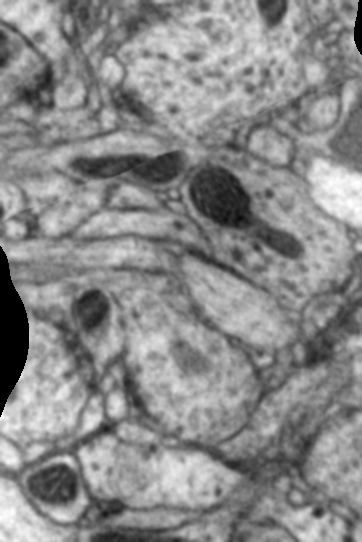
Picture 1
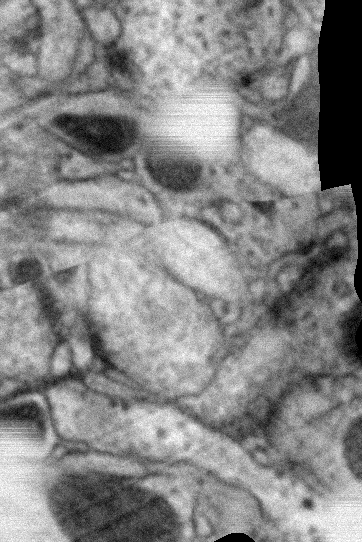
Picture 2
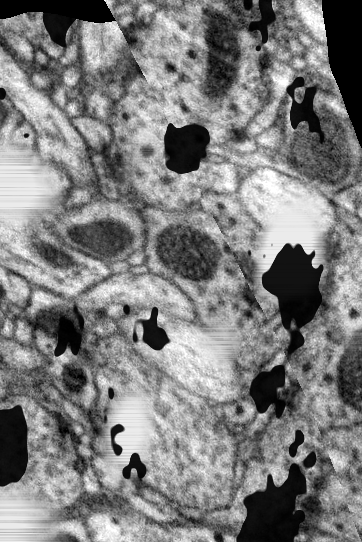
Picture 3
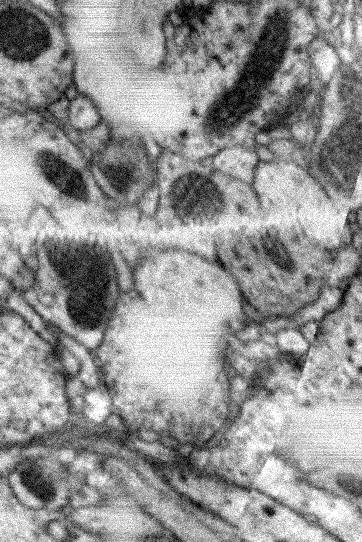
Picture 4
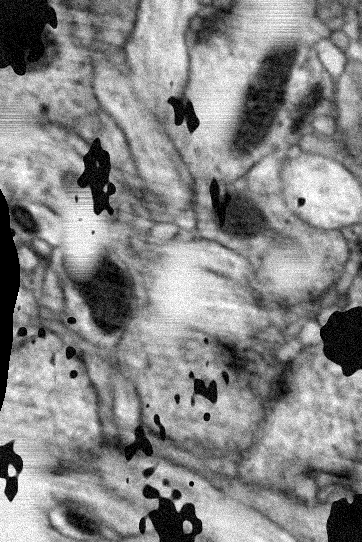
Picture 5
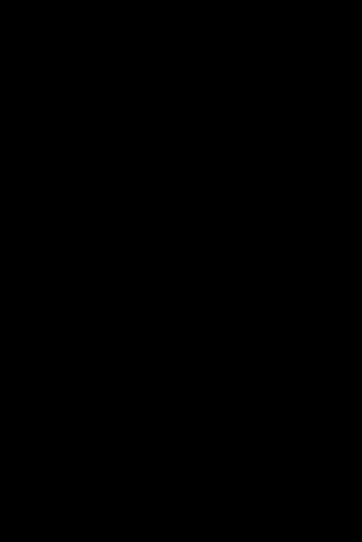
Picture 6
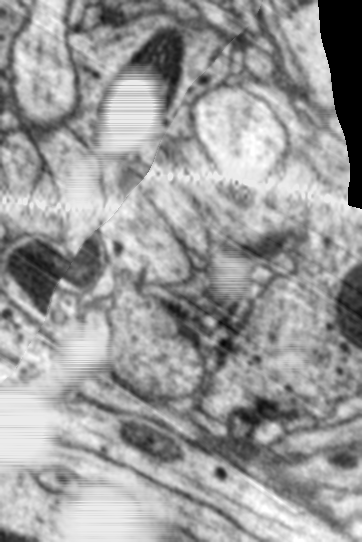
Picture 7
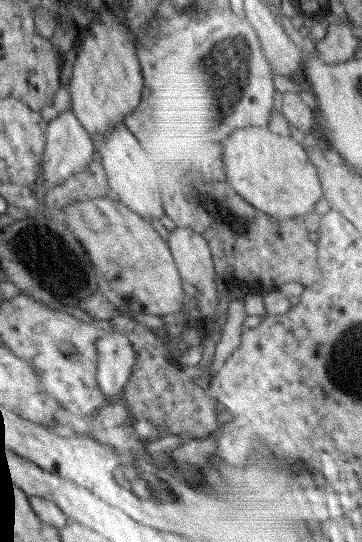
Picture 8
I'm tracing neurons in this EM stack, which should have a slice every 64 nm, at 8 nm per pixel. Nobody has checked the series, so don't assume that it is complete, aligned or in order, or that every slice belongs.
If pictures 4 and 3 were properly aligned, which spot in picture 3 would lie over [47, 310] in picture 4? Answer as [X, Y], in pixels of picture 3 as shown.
[46, 383]

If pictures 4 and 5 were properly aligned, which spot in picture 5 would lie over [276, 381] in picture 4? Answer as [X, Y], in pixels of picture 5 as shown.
[299, 381]

